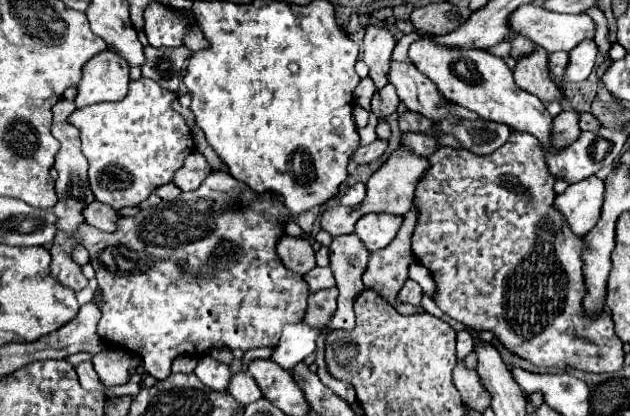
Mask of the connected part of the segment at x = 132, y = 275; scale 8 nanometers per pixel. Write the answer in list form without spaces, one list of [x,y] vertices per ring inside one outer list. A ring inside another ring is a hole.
[[[220,170],[220,172],[212,172],[200,184],[200,188],[190,190],[190,192],[182,192],[180,198],[176,198],[174,202],[158,204],[156,208],[148,208],[148,210],[140,210],[140,214],[136,214],[136,216],[122,216],[118,220],[118,230],[114,234],[106,234],[106,232],[100,232],[98,228],[84,224],[76,236],[80,236],[82,246],[90,252],[90,258],[92,258],[90,264],[96,270],[96,280],[98,280],[98,286],[102,288],[104,300],[106,300],[100,306],[102,318],[98,322],[98,334],[102,336],[102,340],[106,344],[116,344],[116,346],[122,346],[122,348],[138,354],[144,360],[146,372],[150,376],[154,376],[156,380],[166,380],[170,376],[172,360],[178,356],[184,356],[184,354],[186,356],[204,356],[212,348],[230,348],[230,350],[236,350],[236,348],[240,348],[240,350],[276,348],[284,324],[298,322],[304,318],[306,298],[308,298],[308,286],[306,286],[304,278],[290,272],[282,264],[282,260],[276,256],[276,244],[280,242],[280,236],[286,234],[284,224],[288,218],[290,218],[290,214],[276,194],[272,194],[272,192],[258,194],[250,186],[246,186],[244,182],[236,180],[230,172]]]

